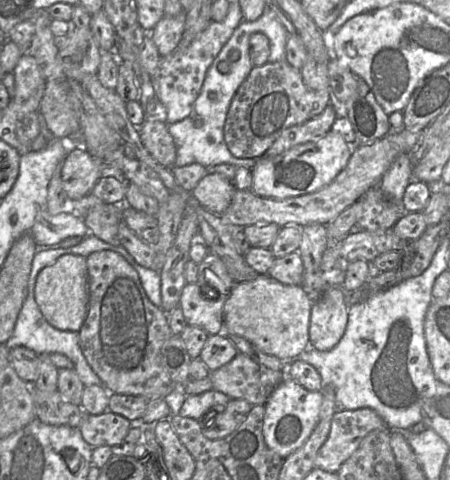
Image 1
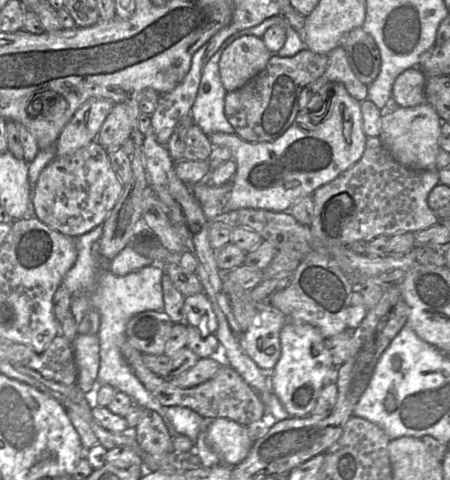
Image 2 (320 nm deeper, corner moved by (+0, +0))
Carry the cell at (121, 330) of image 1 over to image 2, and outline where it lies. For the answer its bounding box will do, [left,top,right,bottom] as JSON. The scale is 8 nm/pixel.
[119,339,266,426]

